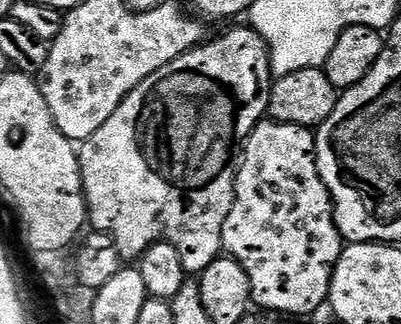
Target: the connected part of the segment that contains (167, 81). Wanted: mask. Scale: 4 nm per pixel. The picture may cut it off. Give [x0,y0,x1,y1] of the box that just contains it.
[79,24,273,276]

